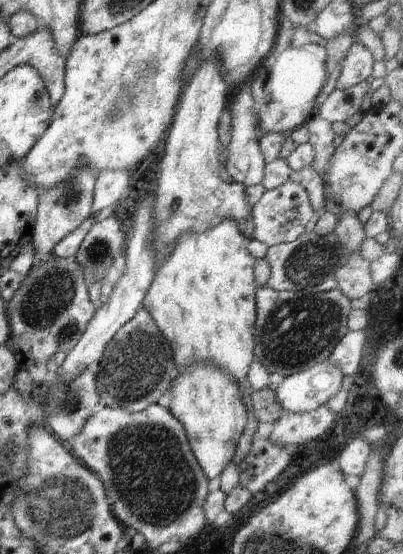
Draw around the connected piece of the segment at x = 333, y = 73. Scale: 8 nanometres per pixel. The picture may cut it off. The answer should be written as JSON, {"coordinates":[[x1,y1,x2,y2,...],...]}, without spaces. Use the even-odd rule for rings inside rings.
{"coordinates":[[340,34,336,38,330,38,328,44,326,44,327,60,326,60,326,84,324,88,320,90,320,94,314,102,314,108,312,108,312,116,318,116,318,109,324,100,332,94,335,90,336,82,340,77,340,70,342,70,342,60,348,56,348,50,352,44,355,44,353,35]]}

